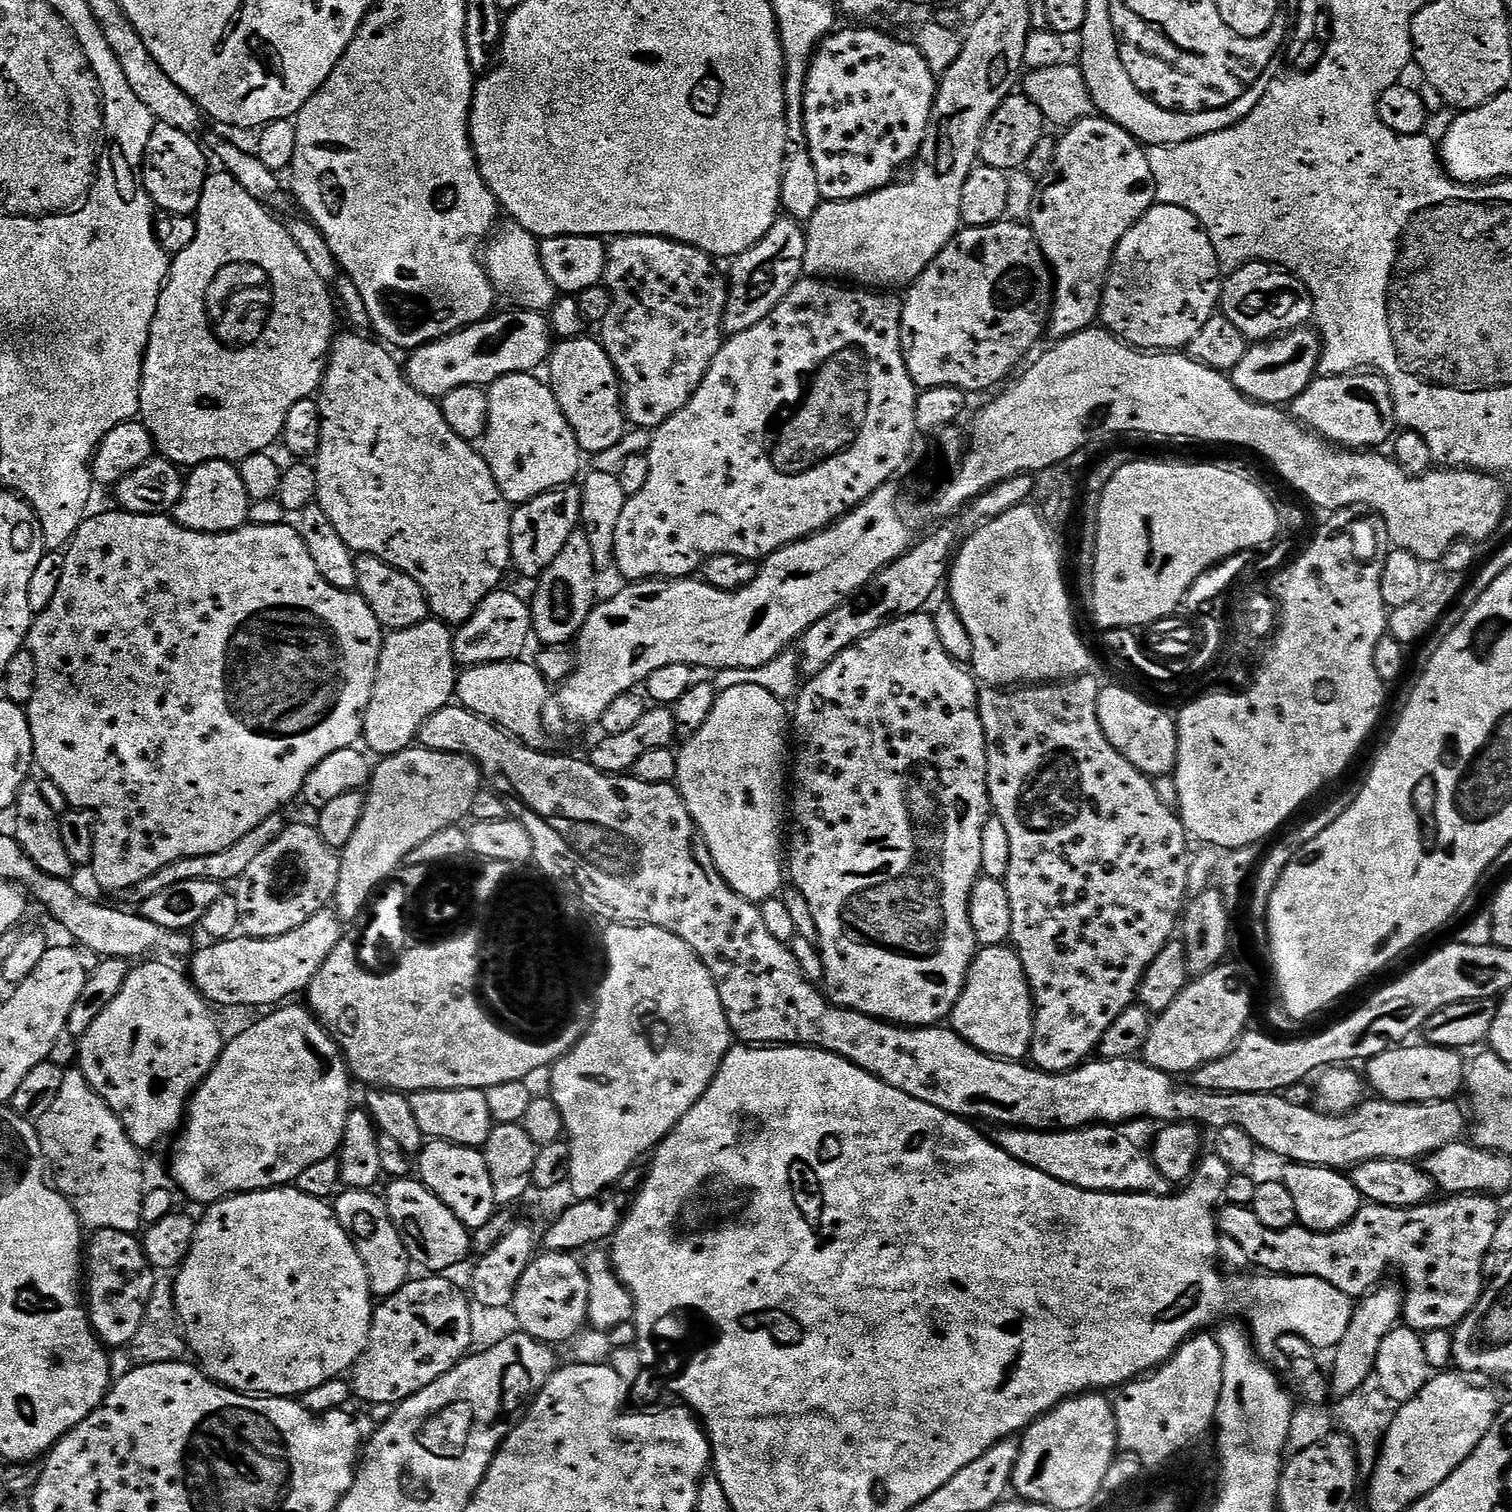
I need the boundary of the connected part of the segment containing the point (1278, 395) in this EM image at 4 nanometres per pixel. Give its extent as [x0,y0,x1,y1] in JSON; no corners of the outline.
[1230,326,1322,405]

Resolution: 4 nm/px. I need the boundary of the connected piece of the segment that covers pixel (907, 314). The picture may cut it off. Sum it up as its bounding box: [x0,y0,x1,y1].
[900,218,1054,394]

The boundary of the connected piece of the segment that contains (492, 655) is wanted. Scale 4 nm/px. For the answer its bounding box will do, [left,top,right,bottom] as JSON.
[452,590,533,666]

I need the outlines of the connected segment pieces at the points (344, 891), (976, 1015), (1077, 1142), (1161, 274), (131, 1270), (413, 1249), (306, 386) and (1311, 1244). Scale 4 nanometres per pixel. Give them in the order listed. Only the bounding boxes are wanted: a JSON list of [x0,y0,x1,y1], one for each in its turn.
[[334,746,482,922],[952,946,1035,1062],[995,1124,1170,1196],[1102,202,1222,350],[86,1228,158,1350],[386,1178,474,1274],[139,170,337,470],[1218,1192,1502,1334]]

